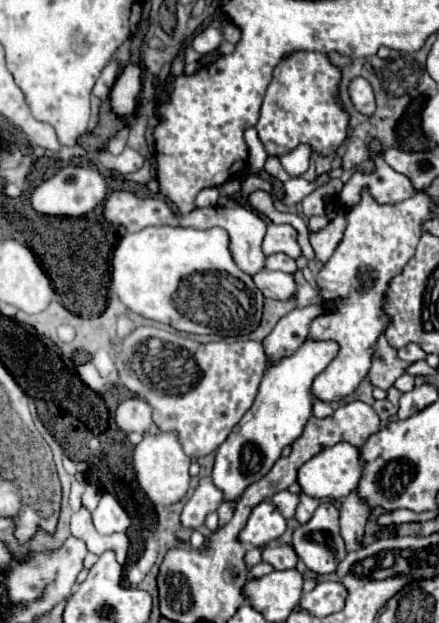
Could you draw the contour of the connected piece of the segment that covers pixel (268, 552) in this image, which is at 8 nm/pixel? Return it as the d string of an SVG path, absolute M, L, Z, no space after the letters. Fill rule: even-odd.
M273 542L263 548L263 560L271 564L275 570L295 570L297 568L297 554L289 544L283 542Z

